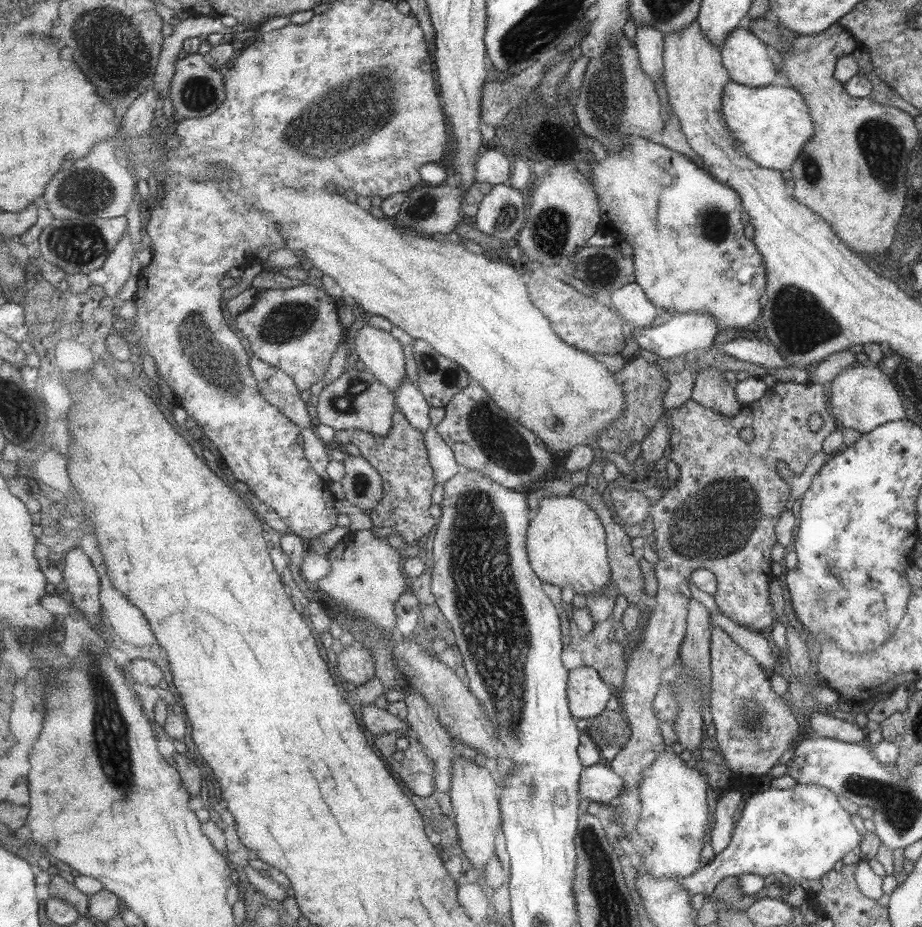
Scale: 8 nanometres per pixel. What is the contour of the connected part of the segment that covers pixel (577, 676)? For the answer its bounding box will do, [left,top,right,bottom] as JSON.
[566,665,611,719]

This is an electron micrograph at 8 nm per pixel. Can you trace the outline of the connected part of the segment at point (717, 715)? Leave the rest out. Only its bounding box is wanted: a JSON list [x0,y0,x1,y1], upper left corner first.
[710,624,799,775]

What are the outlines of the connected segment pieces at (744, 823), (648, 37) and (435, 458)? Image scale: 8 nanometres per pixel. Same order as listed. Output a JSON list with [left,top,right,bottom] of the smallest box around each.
[[680,783,861,897],[635,26,664,82],[424,426,461,486]]

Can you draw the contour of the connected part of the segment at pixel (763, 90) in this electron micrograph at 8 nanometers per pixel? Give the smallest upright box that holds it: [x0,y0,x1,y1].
[721,80,814,171]

